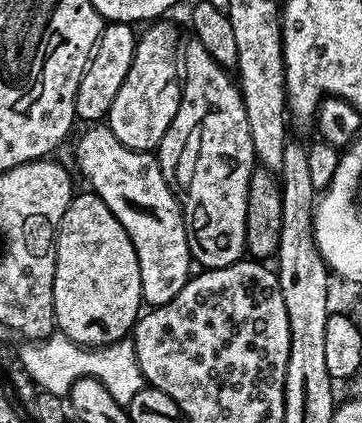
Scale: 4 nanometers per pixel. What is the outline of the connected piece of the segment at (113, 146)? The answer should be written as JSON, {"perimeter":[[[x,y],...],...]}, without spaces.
{"perimeter":[[[91,124],[75,142],[75,162],[81,173],[87,177],[90,189],[117,216],[119,223],[125,228],[129,240],[133,240],[133,248],[137,252],[137,260],[141,268],[141,288],[143,300],[148,307],[164,306],[185,288],[187,279],[192,277],[193,259],[187,243],[187,229],[183,226],[183,211],[179,208],[179,199],[171,191],[171,185],[159,167],[158,157],[154,153],[125,148],[113,136],[113,132],[105,124]]]}

